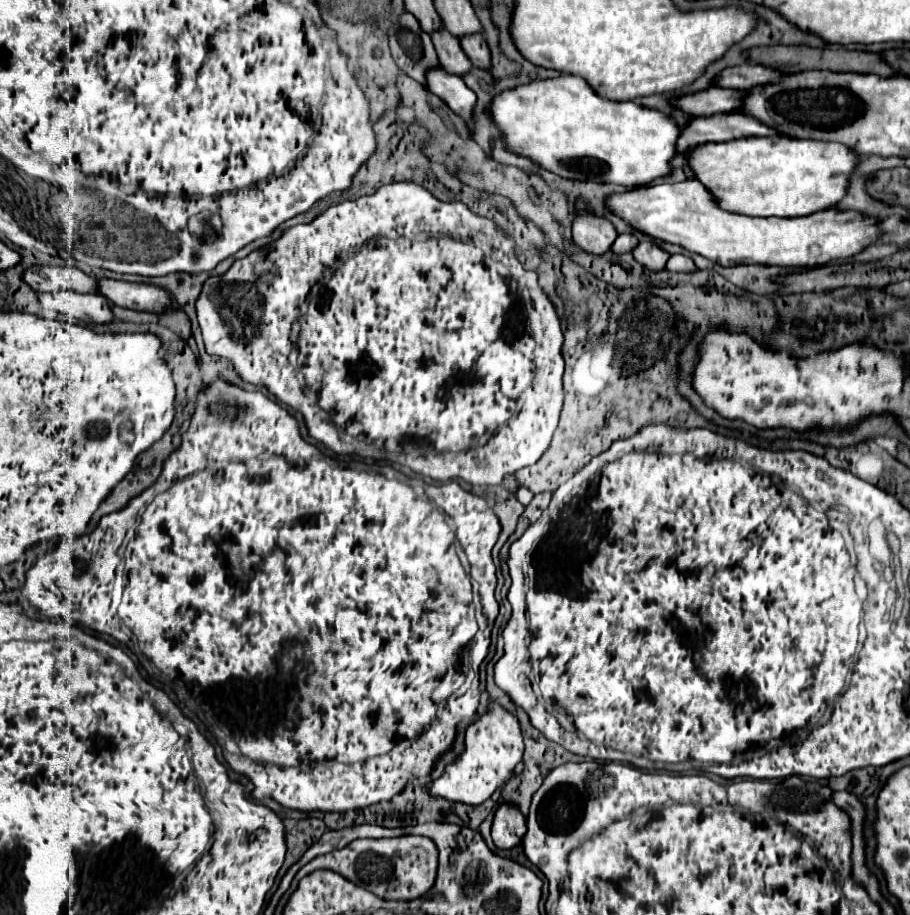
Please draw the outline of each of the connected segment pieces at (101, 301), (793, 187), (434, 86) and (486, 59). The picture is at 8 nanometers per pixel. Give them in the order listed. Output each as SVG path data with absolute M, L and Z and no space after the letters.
M60 291L60 293L52 293L48 295L40 295L40 303L42 307L54 309L70 319L78 319L82 323L112 323L114 315L110 311L108 299L102 295L80 295L80 293L72 293L72 291Z
M788 135L748 137L728 143L706 143L698 145L692 153L688 153L688 165L694 177L714 195L714 201L720 209L754 217L796 217L834 207L834 203L838 203L846 195L848 179L856 163L858 155L852 155L852 151L848 151L848 147L840 147L840 143L792 139Z
M432 67L426 71L426 87L460 117L472 117L476 95L466 87L466 83L458 75L446 73L442 67Z
M482 33L462 35L460 45L462 45L462 51L466 53L466 57L472 61L472 65L482 67L482 69L490 67L490 49L488 49Z

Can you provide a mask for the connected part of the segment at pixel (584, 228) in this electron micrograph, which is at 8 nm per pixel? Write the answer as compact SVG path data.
M578 201L576 205L580 209L580 215L572 225L572 243L590 255L606 253L616 239L616 229L608 219L586 213L582 201Z

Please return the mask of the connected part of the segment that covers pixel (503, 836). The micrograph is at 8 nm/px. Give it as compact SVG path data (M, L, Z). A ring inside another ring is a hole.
M512 803L498 805L492 821L492 839L498 849L516 847L526 833L526 819Z

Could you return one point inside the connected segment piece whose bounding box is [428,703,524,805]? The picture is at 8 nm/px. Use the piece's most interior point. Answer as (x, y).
(495, 747)

